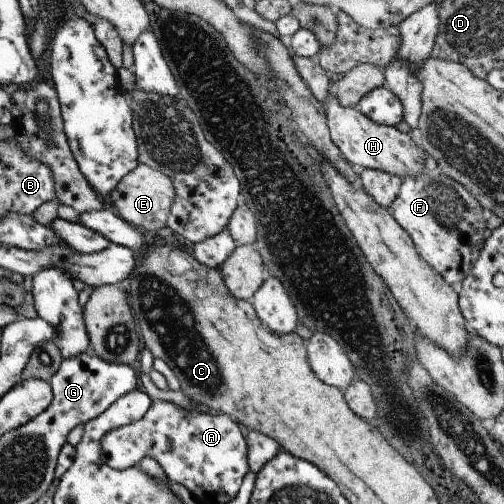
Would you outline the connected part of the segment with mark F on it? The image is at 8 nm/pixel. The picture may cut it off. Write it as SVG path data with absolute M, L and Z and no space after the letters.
M427 156L429 162L418 176L402 177L400 192L392 202L389 212L408 232L416 253L432 266L448 285L463 282L471 272L474 259L485 244L487 225L480 202L460 184L450 178Z

